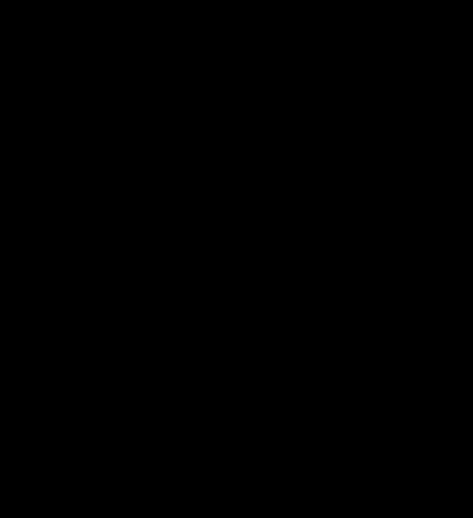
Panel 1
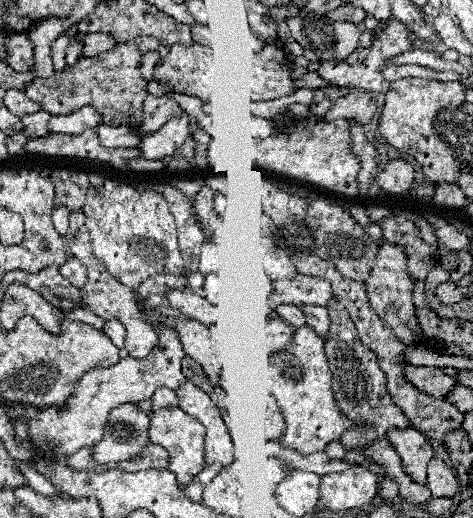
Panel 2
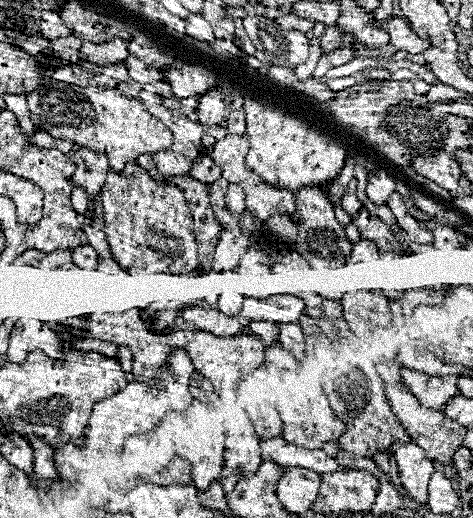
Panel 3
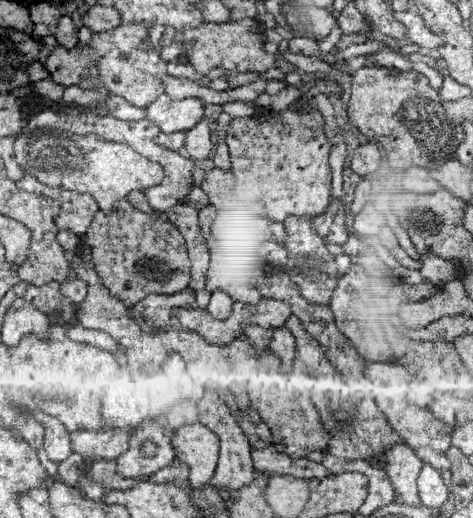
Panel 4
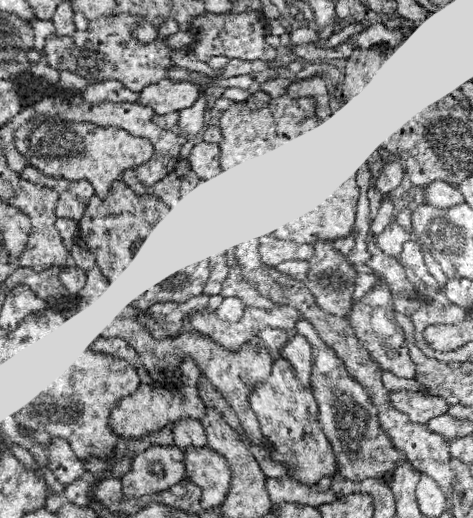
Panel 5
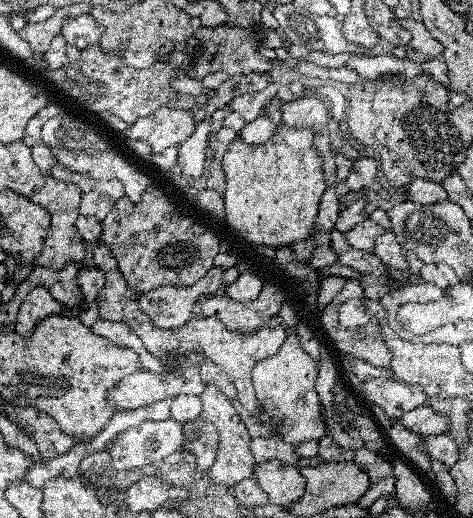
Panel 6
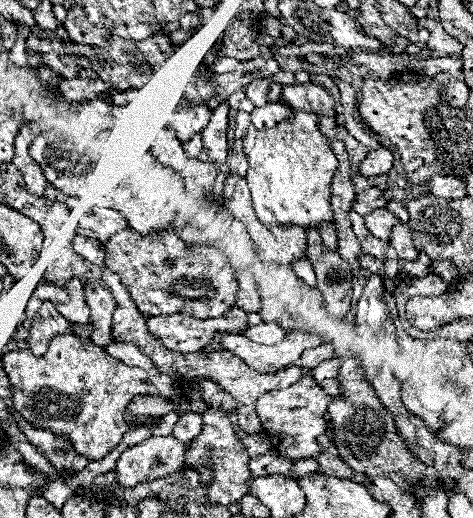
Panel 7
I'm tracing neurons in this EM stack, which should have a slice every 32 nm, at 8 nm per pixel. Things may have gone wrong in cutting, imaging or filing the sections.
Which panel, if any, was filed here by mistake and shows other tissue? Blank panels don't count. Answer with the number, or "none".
none

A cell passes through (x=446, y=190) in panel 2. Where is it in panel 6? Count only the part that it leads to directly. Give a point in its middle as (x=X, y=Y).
(x=422, y=191)

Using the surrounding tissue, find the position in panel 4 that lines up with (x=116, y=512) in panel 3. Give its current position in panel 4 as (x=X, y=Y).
(x=112, y=506)

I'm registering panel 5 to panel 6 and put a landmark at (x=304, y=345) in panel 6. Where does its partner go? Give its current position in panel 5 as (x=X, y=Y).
(x=295, y=373)

